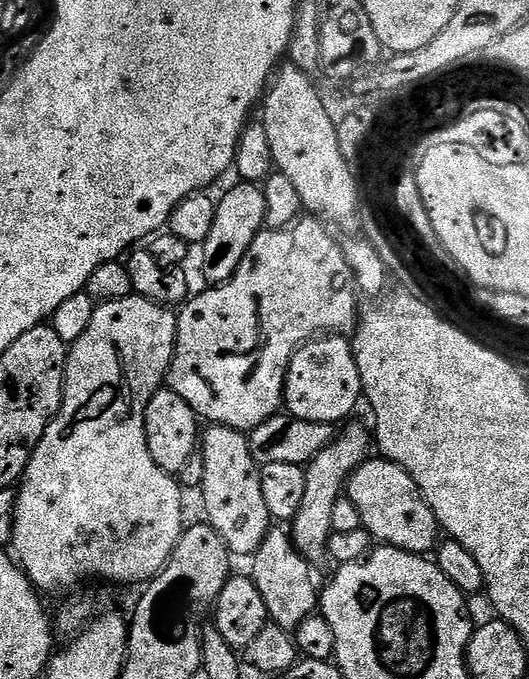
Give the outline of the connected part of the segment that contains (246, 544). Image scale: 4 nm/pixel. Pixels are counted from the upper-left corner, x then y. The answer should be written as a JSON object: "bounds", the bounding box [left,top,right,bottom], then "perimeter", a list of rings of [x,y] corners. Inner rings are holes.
{"bounds":[198,424,274,557],"perimeter":[[[208,424],[202,432],[202,451],[206,474],[202,474],[198,492],[204,495],[206,523],[219,534],[233,557],[251,557],[274,524],[262,495],[261,465],[250,454],[247,435],[230,426]]]}

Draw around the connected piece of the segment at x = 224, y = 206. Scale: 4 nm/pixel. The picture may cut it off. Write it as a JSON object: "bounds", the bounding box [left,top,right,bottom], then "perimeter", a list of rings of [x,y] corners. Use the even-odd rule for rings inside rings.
{"bounds":[202,182,266,285],"perimeter":[[[236,182],[236,185],[216,200],[216,213],[214,214],[214,226],[210,226],[210,234],[204,239],[202,251],[204,251],[204,276],[209,285],[224,284],[234,270],[242,262],[246,250],[250,250],[250,242],[265,227],[266,198],[263,187]]]}

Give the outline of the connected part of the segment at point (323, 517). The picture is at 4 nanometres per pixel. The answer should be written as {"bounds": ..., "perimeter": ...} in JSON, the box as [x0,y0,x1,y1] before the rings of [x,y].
{"bounds":[290,423,370,562],"perimeter":[[[345,423],[339,429],[336,439],[324,447],[306,466],[306,495],[302,498],[302,506],[298,509],[298,514],[290,521],[290,535],[298,551],[310,562],[325,559],[328,539],[333,534],[330,517],[334,510],[334,502],[342,498],[352,471],[370,456],[369,429],[367,432],[362,425],[352,423]]]}

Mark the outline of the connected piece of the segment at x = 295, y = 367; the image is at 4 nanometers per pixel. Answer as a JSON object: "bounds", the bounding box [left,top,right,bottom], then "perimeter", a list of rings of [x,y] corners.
{"bounds":[284,334,363,426],"perimeter":[[[324,334],[296,349],[284,379],[284,408],[287,415],[302,418],[302,422],[322,422],[336,426],[351,417],[348,415],[362,404],[363,395],[358,362],[347,335]]]}

